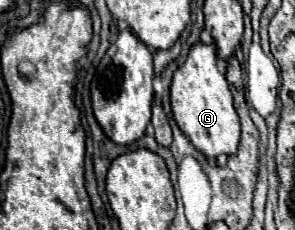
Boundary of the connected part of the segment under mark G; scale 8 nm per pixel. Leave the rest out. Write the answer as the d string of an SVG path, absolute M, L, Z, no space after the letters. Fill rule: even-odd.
M214 44L192 46L184 66L180 66L174 72L170 86L170 100L172 100L172 116L178 128L200 154L204 154L206 158L236 154L240 140L240 120L234 110L228 82L218 70Z

